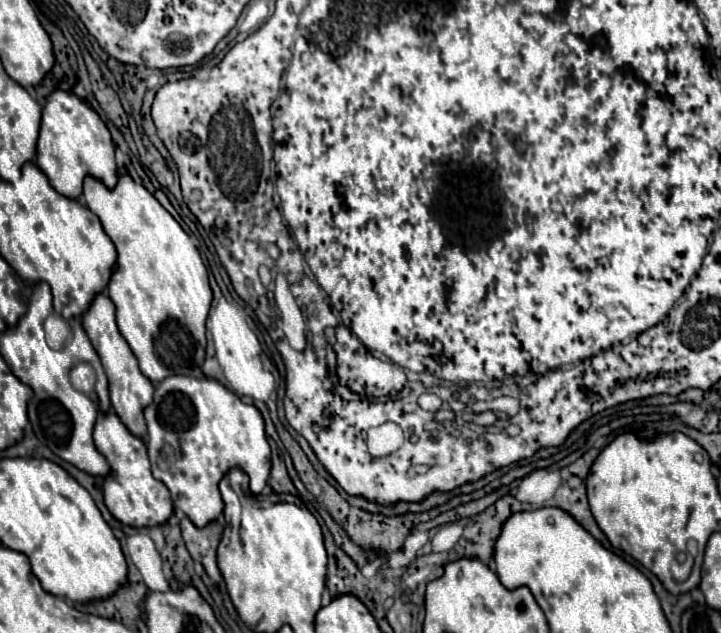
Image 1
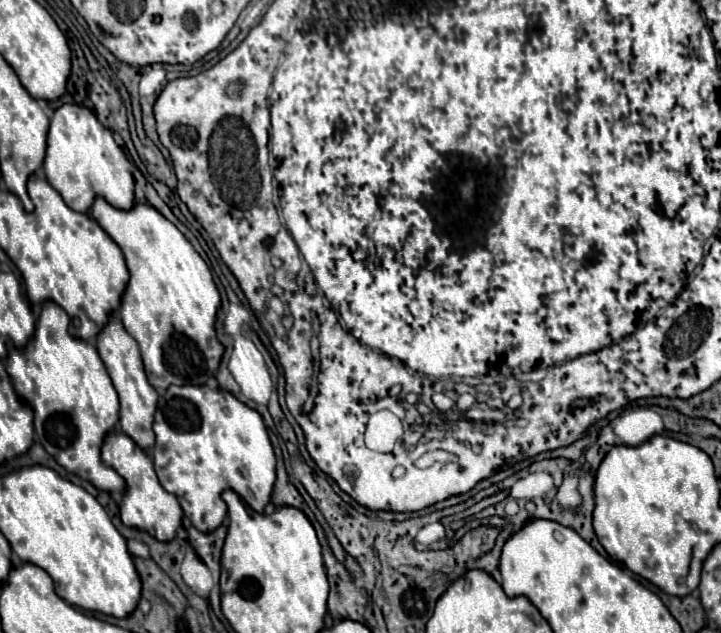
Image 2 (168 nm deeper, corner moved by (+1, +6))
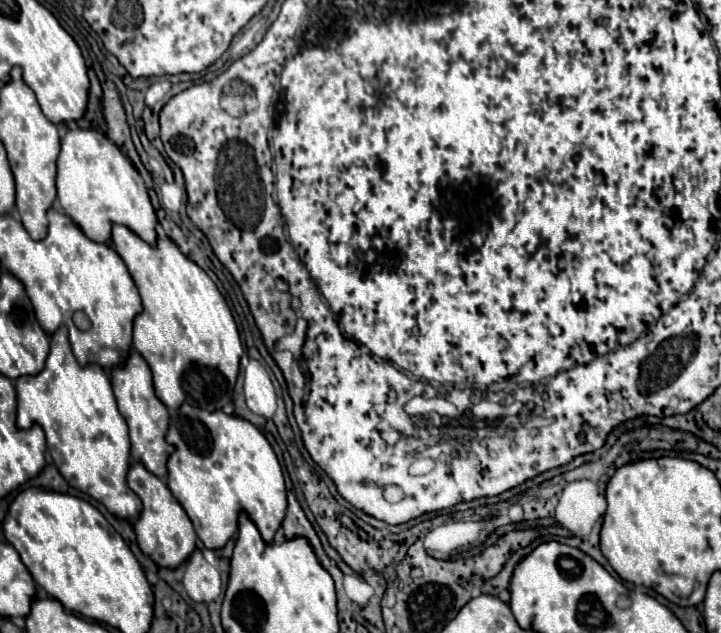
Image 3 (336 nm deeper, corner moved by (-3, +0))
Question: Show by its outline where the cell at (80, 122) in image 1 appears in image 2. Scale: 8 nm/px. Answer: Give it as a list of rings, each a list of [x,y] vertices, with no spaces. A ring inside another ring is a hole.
[[[64,103],[54,111],[50,119],[48,147],[42,169],[48,183],[74,211],[88,211],[96,195],[104,197],[118,209],[130,209],[134,203],[132,167],[122,149],[116,145],[112,133],[96,119],[88,107]]]

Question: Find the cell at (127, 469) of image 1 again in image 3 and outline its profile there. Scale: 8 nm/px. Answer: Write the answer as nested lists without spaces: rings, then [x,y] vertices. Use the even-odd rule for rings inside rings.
[[[134,463],[128,473],[128,485],[130,489],[142,499],[142,513],[134,525],[138,545],[144,555],[148,555],[156,565],[176,569],[180,563],[184,563],[192,551],[196,549],[196,533],[194,527],[186,515],[186,511],[180,507],[180,503],[170,493],[168,485],[154,477],[150,471],[146,471],[140,463]]]

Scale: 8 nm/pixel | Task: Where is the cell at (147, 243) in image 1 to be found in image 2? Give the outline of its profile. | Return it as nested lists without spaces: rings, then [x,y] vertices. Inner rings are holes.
[[[96,197],[90,213],[124,251],[130,279],[122,293],[118,315],[140,347],[150,385],[160,393],[168,385],[216,387],[214,373],[220,365],[222,345],[216,339],[214,321],[220,293],[204,259],[178,227],[148,201],[136,199],[126,211]]]

